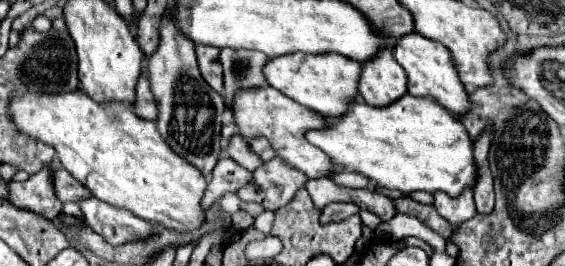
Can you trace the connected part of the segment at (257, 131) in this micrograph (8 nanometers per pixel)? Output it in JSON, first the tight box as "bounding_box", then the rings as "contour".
{"bounding_box":[232,84,336,178],"contour":[[[264,84],[260,88],[240,88],[240,92],[236,92],[236,98],[232,100],[232,114],[234,114],[234,122],[238,126],[238,132],[244,140],[266,138],[272,144],[278,158],[282,158],[288,166],[304,172],[308,178],[328,176],[336,170],[336,166],[326,158],[326,154],[320,148],[306,142],[306,138],[304,138],[306,130],[324,128],[326,118],[304,108],[298,102],[292,102],[288,96],[284,96],[276,88],[272,88],[268,84]]]}

